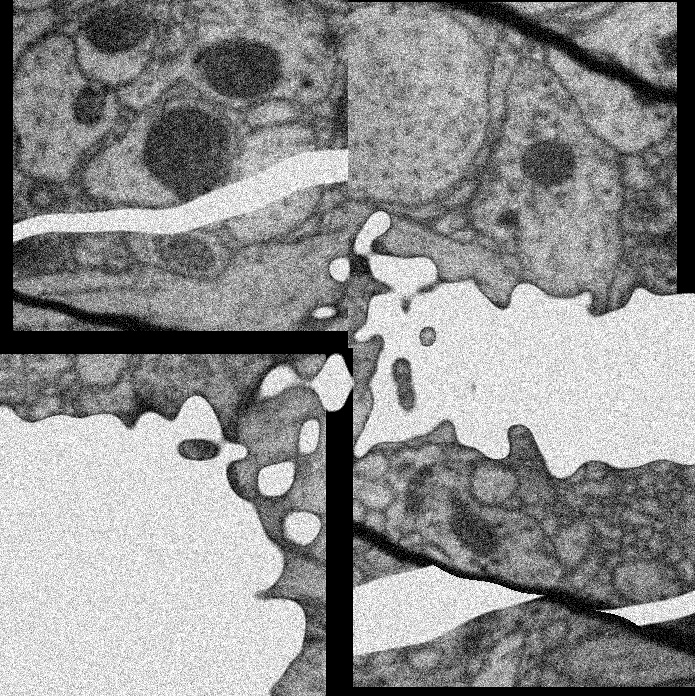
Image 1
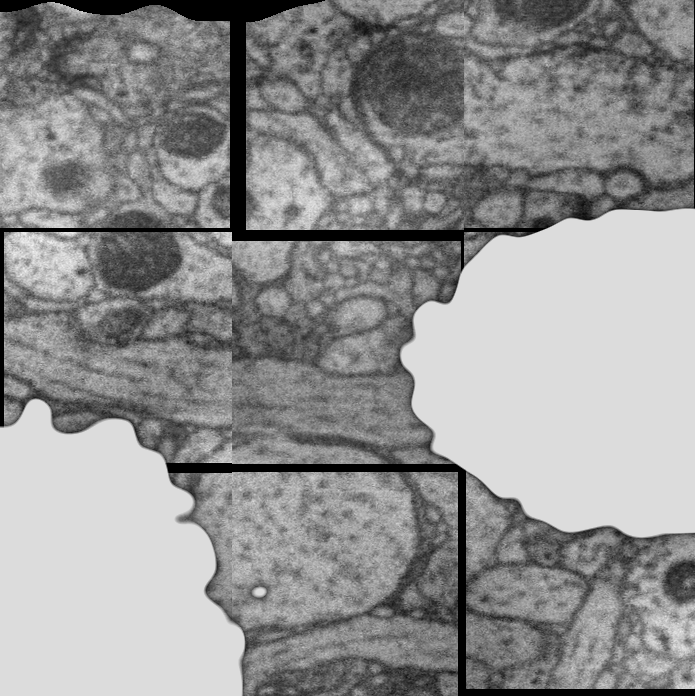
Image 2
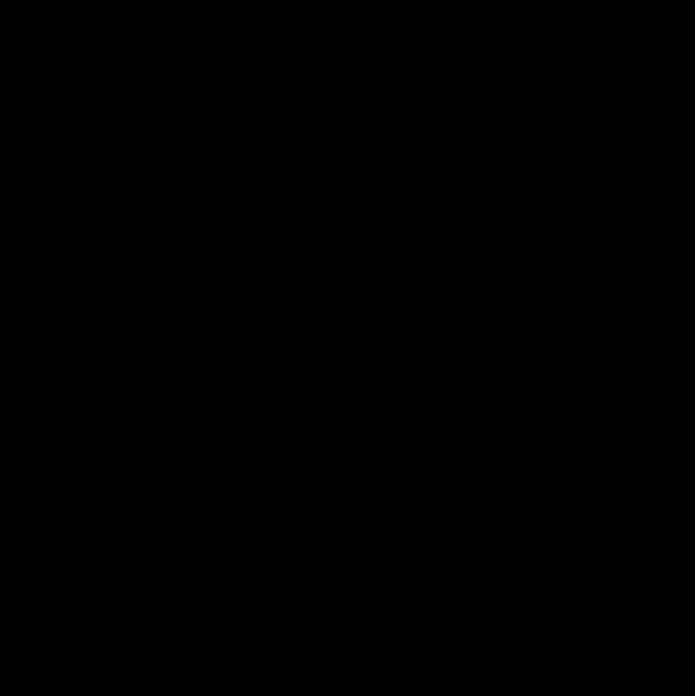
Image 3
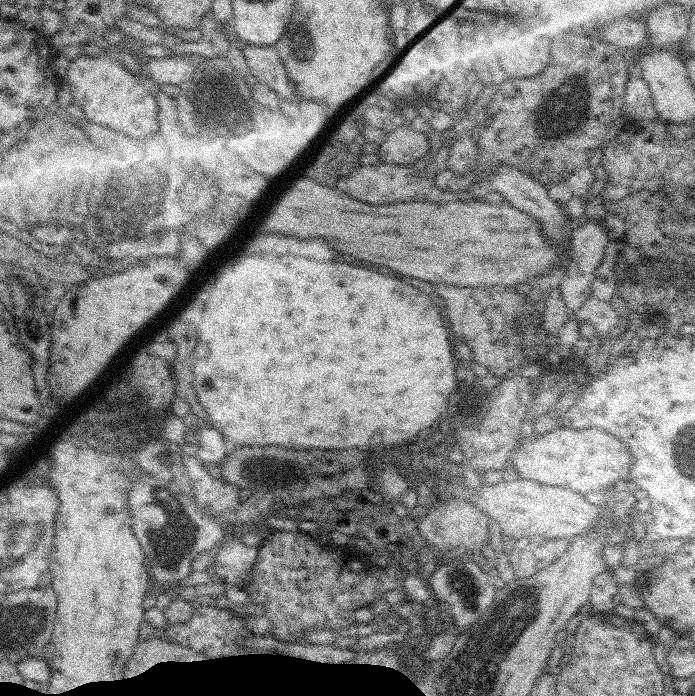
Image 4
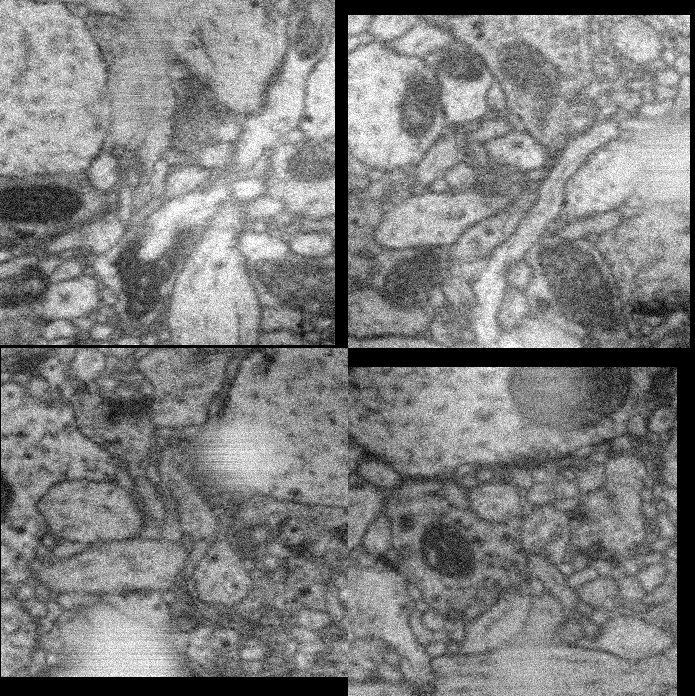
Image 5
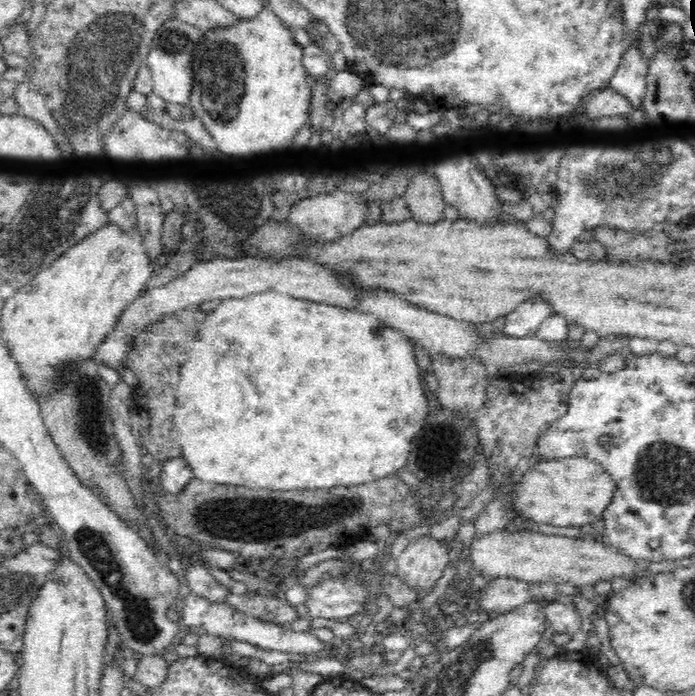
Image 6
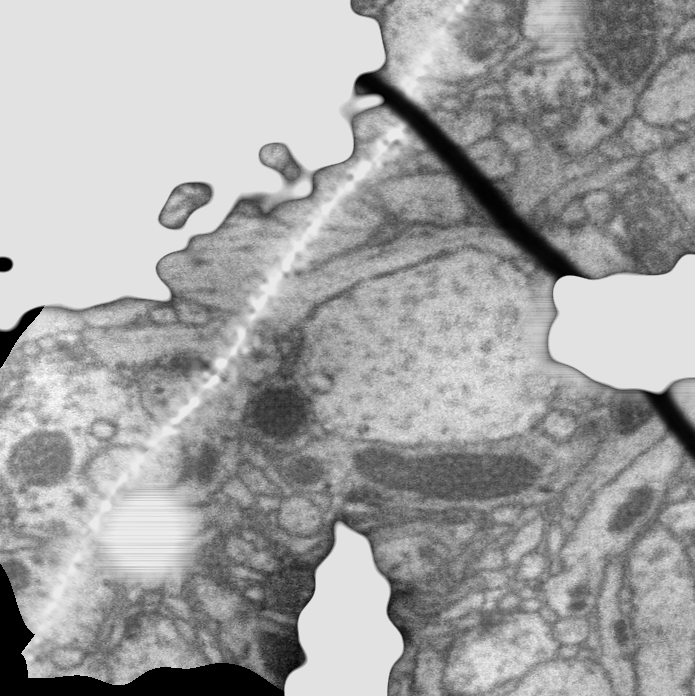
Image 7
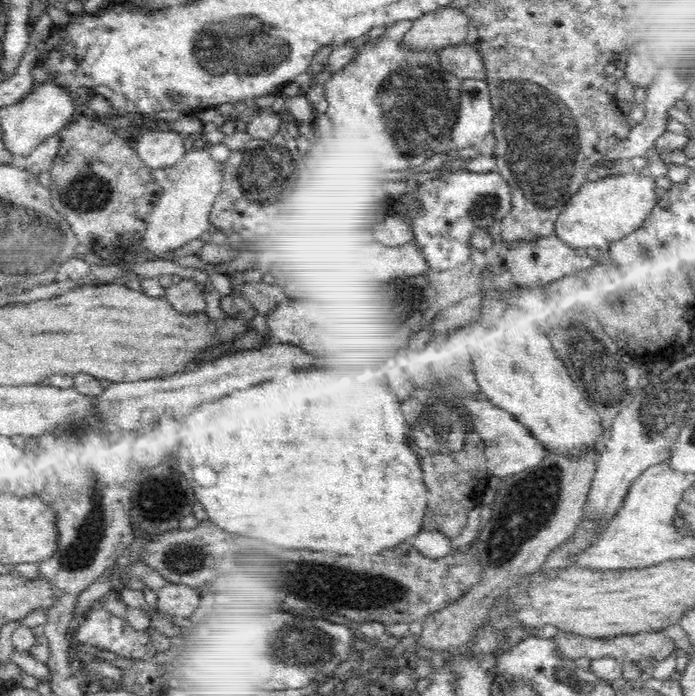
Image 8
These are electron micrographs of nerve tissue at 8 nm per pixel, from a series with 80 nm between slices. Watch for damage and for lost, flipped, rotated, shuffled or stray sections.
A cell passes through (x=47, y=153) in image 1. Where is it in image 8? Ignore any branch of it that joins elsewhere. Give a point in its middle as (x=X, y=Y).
(x=392, y=109)

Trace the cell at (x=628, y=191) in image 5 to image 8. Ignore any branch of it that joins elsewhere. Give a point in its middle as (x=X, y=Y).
(x=605, y=211)

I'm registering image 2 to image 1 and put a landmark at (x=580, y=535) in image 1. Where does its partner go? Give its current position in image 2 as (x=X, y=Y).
(x=414, y=275)

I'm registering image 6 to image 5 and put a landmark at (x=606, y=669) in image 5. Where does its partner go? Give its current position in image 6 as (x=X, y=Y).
(x=364, y=247)

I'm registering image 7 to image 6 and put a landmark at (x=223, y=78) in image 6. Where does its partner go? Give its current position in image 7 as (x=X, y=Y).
(x=481, y=18)

